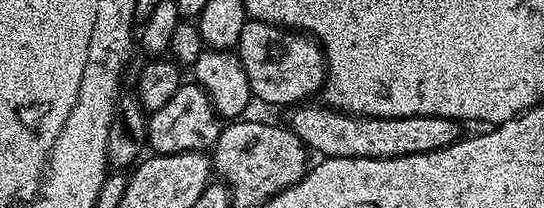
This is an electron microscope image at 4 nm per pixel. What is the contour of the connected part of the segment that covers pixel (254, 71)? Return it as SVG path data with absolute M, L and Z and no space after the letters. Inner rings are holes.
M259 20L247 23L240 37L238 53L248 74L253 99L268 106L295 107L311 94L319 95L326 85L328 64L321 43L304 32L287 34L276 24Z

